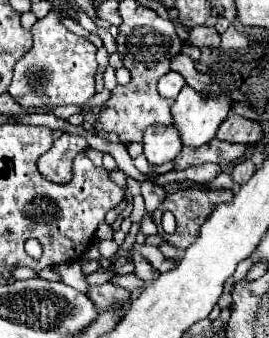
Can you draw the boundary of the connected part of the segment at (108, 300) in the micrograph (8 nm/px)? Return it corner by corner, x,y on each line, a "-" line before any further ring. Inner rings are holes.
104,283
104,285
90,285
86,295
92,299
92,303
96,307
108,309
116,301
126,301
130,297
130,291
126,291
118,285
112,285
112,283

